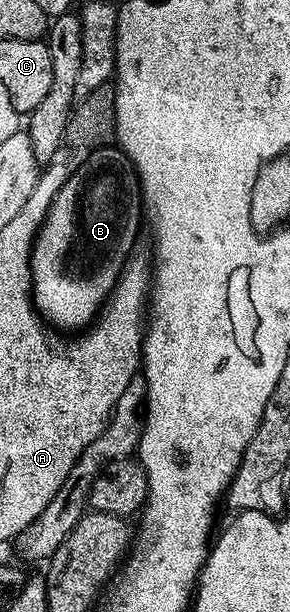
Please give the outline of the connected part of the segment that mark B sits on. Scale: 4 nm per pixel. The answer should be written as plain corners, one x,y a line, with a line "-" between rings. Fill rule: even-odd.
106,146
97,148
94,152
88,153
82,160
85,161
83,161
82,164
80,161
80,163
74,167
71,178
67,178
67,182
59,190
57,197
53,199
53,205
45,215
45,221
42,222
41,229
37,232
37,240
33,243
33,257
29,263
31,266
31,274
33,275
33,303
38,313
40,313
50,325
53,323
54,326
52,325
52,327
57,330
65,330
61,328
85,330
97,319
105,301
108,300
113,292
113,287
117,284
117,280
121,276
121,271
130,259
131,253
129,253
129,251
132,250
133,243
137,240
137,231
141,228
141,220
143,224
143,193
141,190
141,181
137,178
137,170
133,167
133,163
129,161
129,157
121,151
120,147

